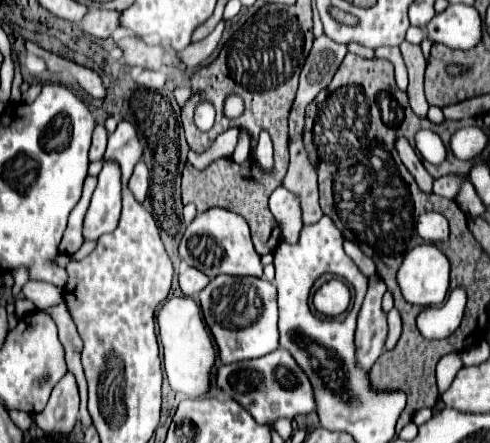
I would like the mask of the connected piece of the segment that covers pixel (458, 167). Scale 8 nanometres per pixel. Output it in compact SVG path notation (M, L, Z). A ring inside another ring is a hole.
M447 151L447 159L441 165L431 165L425 161L425 167L433 177L441 177L441 175L449 175L449 173L465 173L467 175L471 165L473 165L473 161L461 161L461 159L453 157L451 151Z

